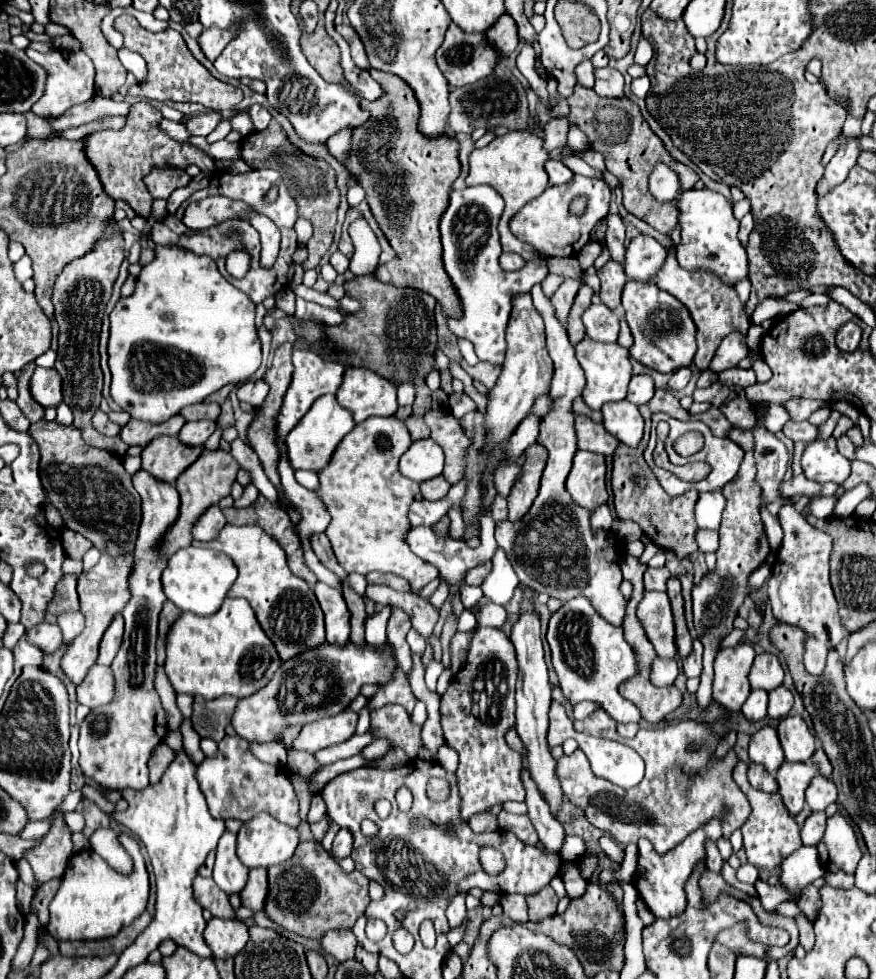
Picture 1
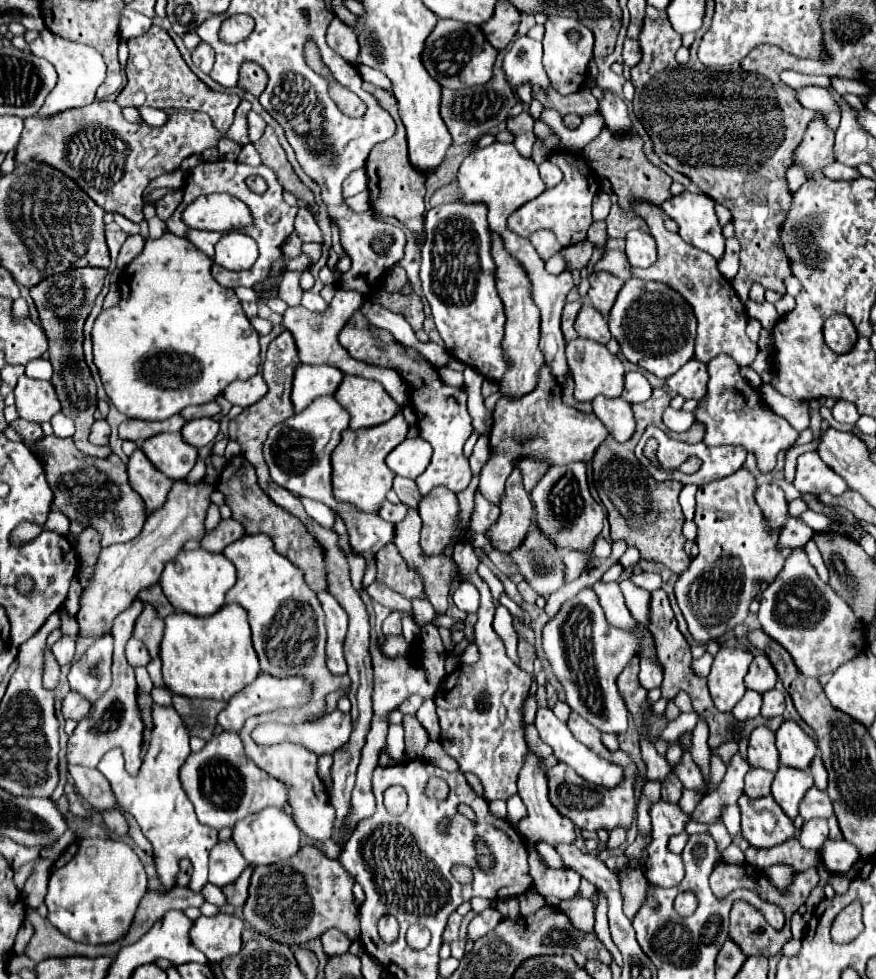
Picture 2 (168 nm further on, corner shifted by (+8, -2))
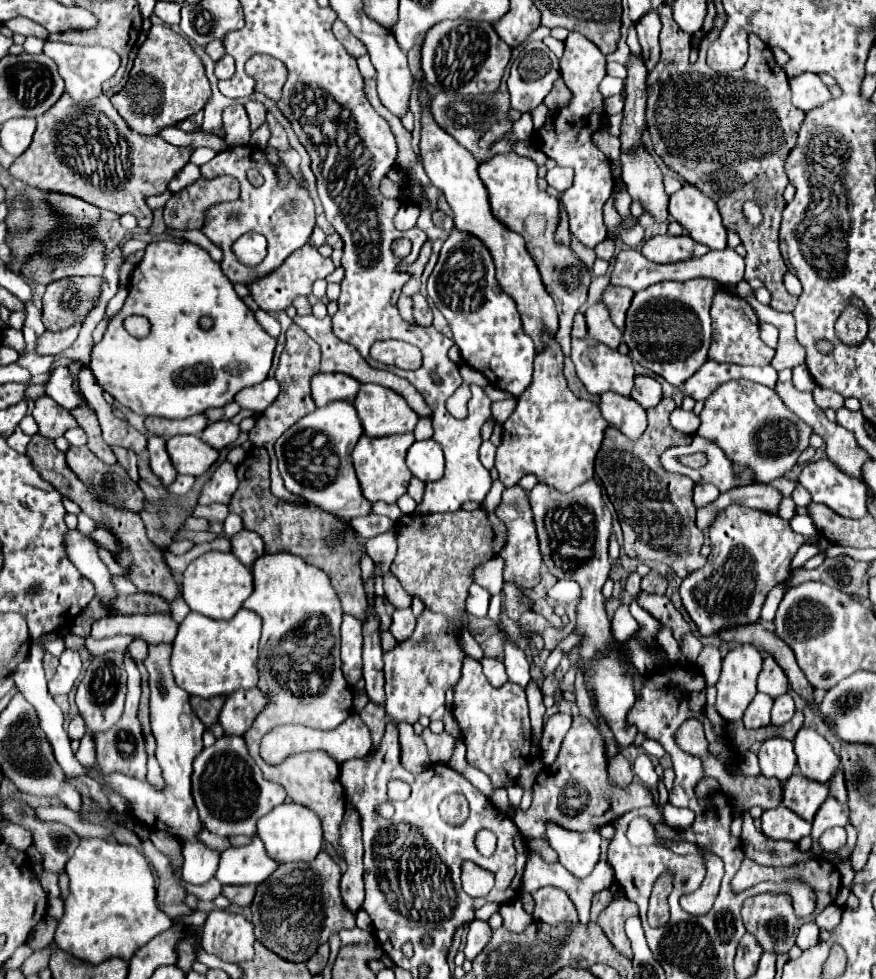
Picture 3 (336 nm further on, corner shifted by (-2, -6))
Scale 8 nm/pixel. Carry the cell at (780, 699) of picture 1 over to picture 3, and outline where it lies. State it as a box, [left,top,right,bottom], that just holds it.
[772,694,794,726]

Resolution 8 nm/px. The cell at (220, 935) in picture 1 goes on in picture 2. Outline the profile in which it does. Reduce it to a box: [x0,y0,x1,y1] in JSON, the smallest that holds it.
[190,916,244,962]

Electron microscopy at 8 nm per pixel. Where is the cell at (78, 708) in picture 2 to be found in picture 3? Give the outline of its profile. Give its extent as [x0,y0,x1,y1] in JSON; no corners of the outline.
[68,716,86,740]

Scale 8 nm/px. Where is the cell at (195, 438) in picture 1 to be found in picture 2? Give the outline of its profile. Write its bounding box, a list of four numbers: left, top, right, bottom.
[180,418,218,448]

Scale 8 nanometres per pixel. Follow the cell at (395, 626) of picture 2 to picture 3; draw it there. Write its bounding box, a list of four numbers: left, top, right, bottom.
[390,608,416,640]

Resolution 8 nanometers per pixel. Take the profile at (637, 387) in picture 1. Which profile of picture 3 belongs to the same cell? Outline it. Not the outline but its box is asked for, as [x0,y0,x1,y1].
[632,376,662,408]

